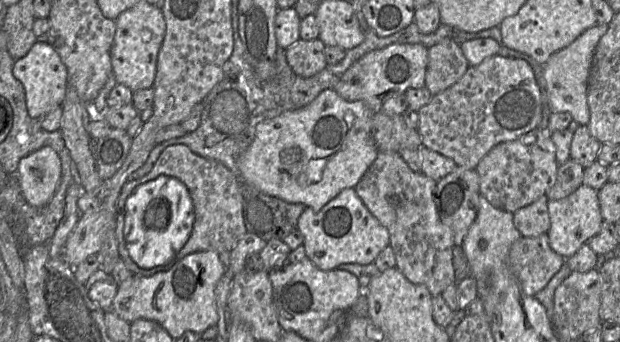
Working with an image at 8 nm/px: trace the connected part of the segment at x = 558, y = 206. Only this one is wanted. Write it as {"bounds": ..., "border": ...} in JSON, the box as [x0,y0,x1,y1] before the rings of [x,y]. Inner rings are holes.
{"bounds":[547,186,603,259],"border":[[[579,186],[572,194],[560,200],[548,200],[550,229],[547,232],[551,249],[564,259],[573,256],[583,244],[597,235],[603,223],[598,191],[586,186]]]}

